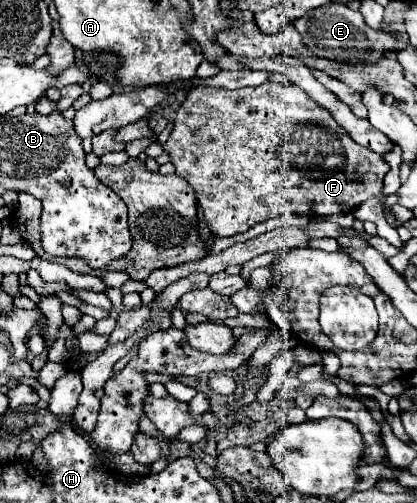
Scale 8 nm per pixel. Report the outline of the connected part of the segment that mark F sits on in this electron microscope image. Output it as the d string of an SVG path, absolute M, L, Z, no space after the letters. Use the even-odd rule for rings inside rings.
M273 81L235 91L215 87L189 91L185 103L177 111L173 131L163 149L171 155L175 173L193 187L197 203L203 209L203 217L209 229L217 235L245 233L253 225L283 213L305 215L311 219L333 213L349 213L371 197L383 197L379 179L383 179L389 171L389 165L381 159L381 155L351 141L351 137L335 121L331 121L329 111L313 103L303 89L293 83L279 85ZM315 145L321 147L321 155L325 151L325 167L317 157L319 151ZM281 149L285 149L285 157L289 157L297 169L281 159Z

